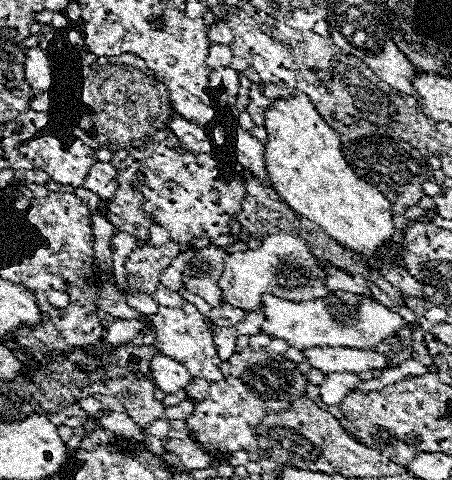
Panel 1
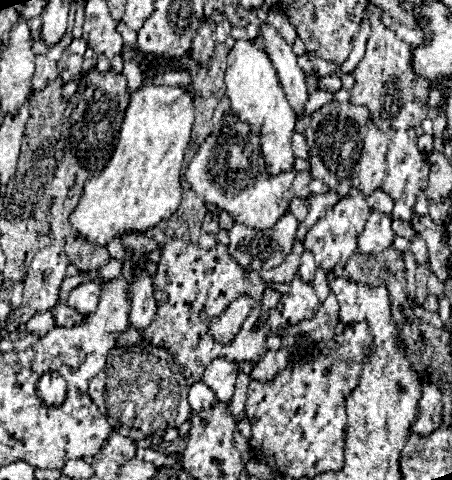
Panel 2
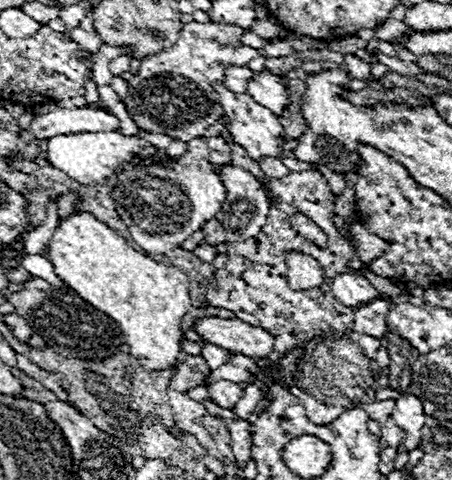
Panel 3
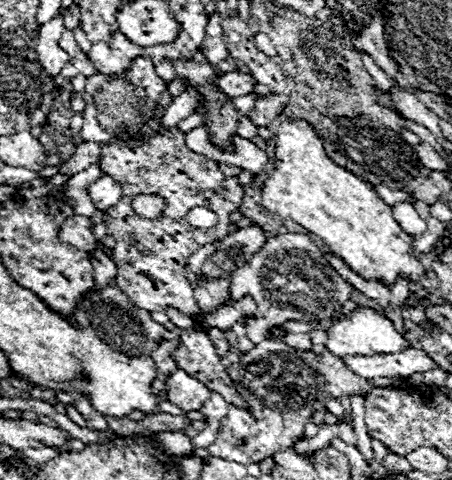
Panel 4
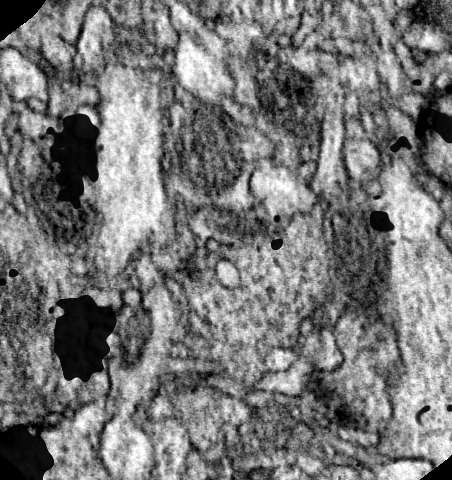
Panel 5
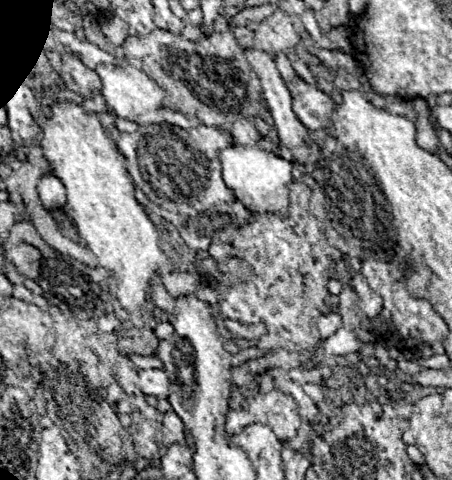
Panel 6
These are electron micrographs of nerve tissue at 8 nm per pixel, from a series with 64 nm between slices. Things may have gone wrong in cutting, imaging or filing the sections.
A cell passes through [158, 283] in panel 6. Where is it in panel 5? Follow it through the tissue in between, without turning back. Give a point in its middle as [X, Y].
[146, 270]

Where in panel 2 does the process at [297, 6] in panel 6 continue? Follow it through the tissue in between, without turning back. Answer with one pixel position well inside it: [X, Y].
[443, 177]

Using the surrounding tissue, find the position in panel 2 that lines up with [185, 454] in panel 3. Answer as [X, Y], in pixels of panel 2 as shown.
[11, 277]

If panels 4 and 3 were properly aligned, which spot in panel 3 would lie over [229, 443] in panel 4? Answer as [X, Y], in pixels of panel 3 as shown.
[218, 37]

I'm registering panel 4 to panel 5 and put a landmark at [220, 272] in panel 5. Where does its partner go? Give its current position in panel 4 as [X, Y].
[207, 214]

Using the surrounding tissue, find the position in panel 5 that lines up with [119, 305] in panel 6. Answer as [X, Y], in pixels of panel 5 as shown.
[101, 255]

